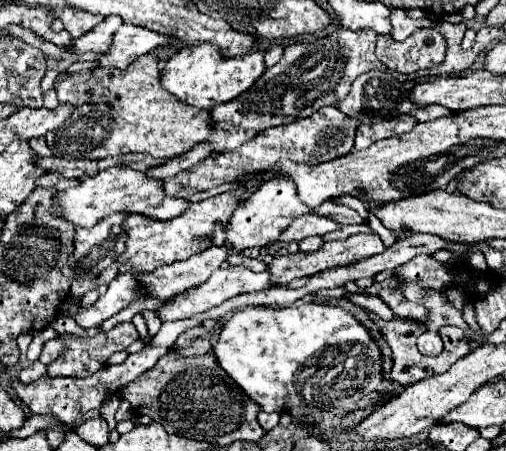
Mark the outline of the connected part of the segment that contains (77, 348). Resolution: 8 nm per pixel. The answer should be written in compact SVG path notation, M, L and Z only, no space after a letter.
M116 324L110 332L100 332L96 336L62 334L60 338L64 340L64 344L68 344L68 348L64 348L64 352L52 364L48 364L48 374L50 376L76 376L76 378L84 378L84 376L90 376L90 374L98 372L100 368L104 368L108 364L108 358L114 352L126 350L134 340L138 340L138 330L136 330L134 324Z

